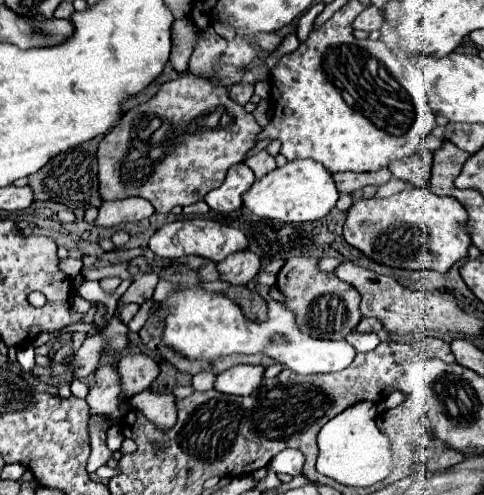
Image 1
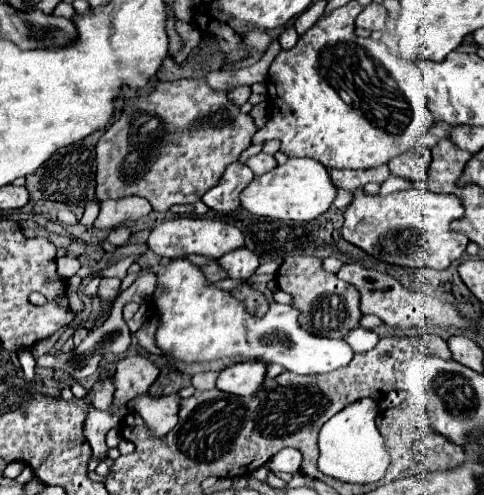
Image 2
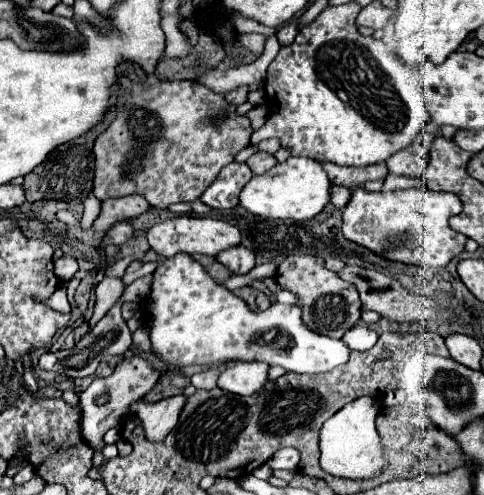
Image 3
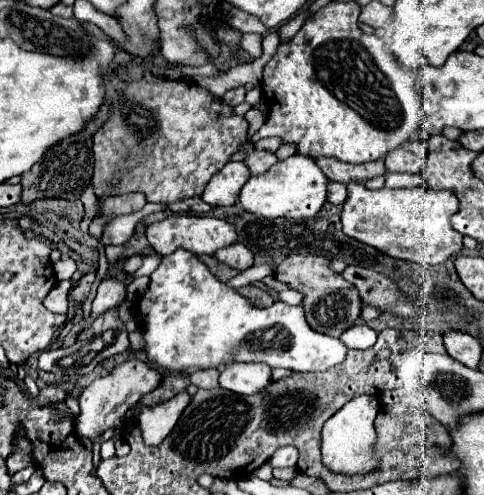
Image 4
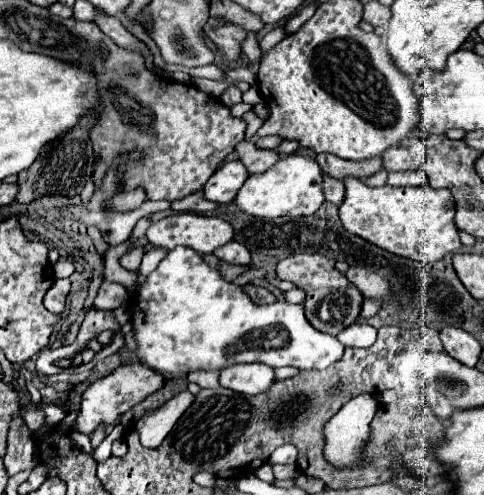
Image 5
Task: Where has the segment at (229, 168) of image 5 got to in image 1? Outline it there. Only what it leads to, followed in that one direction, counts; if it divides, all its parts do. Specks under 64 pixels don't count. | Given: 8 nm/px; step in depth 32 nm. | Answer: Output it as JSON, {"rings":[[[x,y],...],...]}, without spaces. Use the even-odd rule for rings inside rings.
{"rings":[[[236,164],[228,170],[224,184],[204,198],[206,204],[216,212],[234,212],[242,206],[242,196],[254,184],[254,172],[246,164]]]}

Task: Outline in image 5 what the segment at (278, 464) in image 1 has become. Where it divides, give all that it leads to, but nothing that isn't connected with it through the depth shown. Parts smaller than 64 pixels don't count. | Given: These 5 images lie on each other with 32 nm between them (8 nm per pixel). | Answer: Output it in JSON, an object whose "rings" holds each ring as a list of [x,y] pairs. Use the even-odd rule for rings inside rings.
{"rings":[[[284,444],[280,448],[276,448],[276,452],[272,452],[270,456],[270,464],[294,464],[298,458],[296,448],[292,448],[292,444]]]}

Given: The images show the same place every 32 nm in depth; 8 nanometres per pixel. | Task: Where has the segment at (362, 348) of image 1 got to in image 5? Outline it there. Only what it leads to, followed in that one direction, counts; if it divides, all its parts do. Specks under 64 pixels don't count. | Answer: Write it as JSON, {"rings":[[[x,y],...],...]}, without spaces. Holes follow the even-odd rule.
{"rings":[[[354,322],[338,334],[338,340],[348,348],[368,348],[376,342],[376,330],[366,322]]]}

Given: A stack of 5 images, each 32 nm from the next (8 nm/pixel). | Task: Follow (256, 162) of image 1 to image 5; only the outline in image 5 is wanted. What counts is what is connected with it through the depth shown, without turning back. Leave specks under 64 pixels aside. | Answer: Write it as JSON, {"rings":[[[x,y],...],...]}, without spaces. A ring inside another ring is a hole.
{"rings":[[[242,140],[236,146],[236,152],[240,154],[240,160],[250,174],[262,174],[264,170],[278,162],[278,154],[274,150],[260,150],[254,146],[254,142],[248,140]]]}

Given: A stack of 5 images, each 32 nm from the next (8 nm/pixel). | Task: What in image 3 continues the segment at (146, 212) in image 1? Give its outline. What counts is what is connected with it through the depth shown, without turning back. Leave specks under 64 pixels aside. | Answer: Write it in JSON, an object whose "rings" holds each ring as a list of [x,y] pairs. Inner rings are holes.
{"rings":[[[132,194],[132,196],[126,196],[126,198],[104,200],[100,216],[94,220],[94,230],[106,232],[110,224],[119,220],[128,220],[128,218],[130,220],[138,218],[138,216],[146,214],[148,210],[150,210],[150,204],[138,194]]]}

